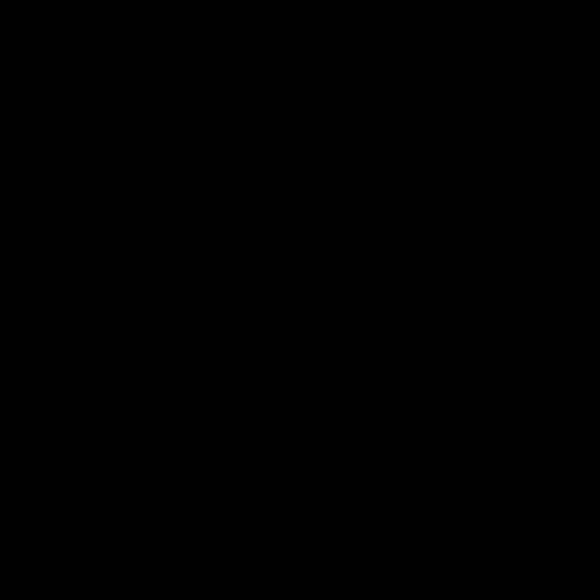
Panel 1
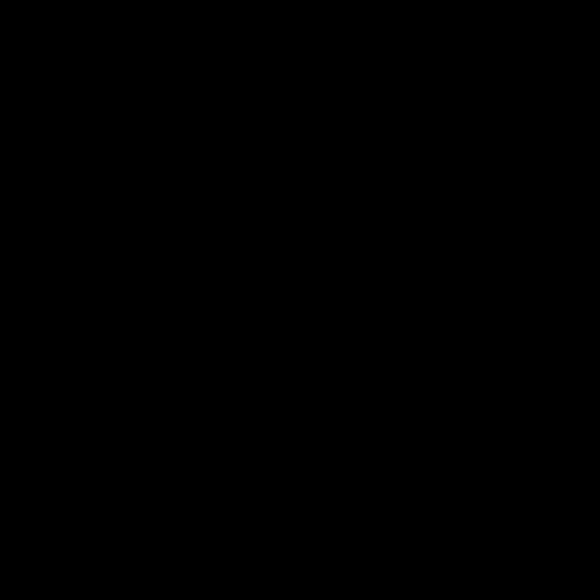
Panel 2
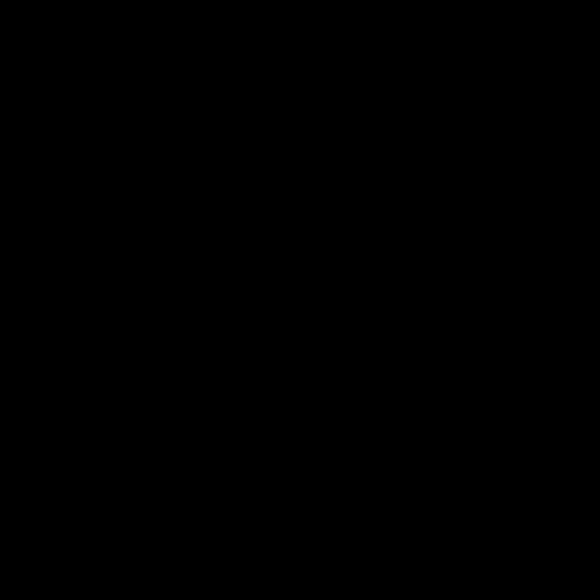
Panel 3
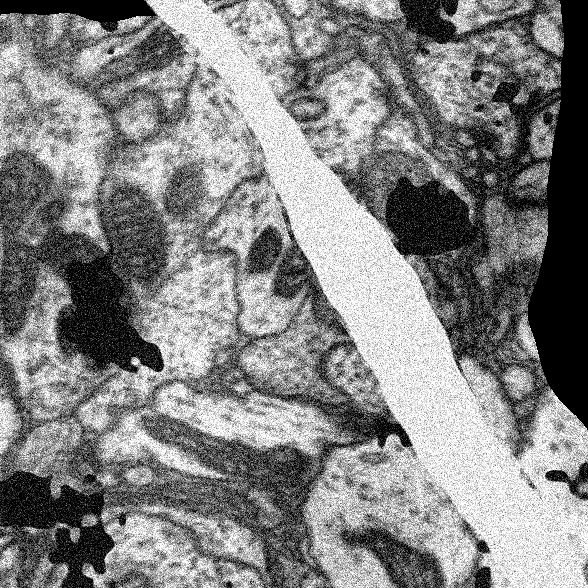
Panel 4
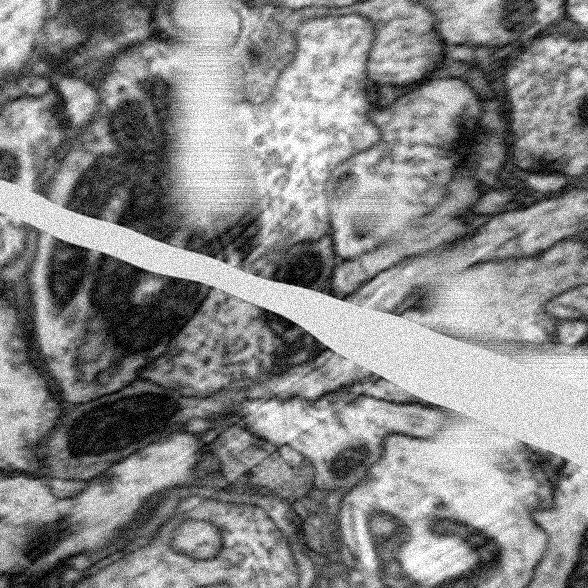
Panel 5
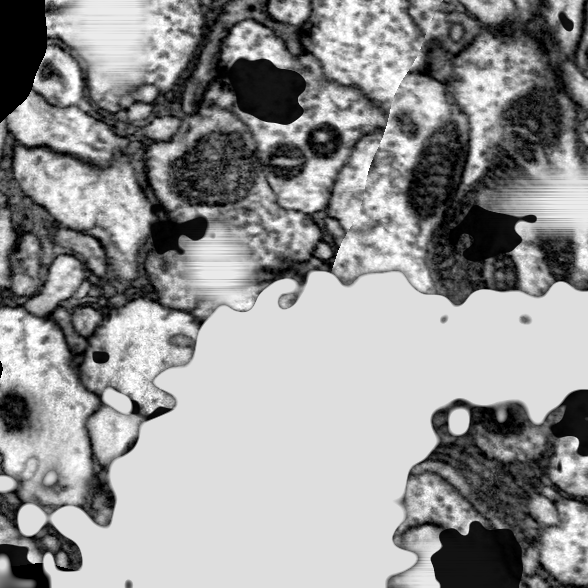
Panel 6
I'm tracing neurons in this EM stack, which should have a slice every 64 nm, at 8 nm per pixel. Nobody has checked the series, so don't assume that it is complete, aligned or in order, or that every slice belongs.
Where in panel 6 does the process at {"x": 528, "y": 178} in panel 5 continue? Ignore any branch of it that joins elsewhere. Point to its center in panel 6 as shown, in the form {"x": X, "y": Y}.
{"x": 137, "y": 112}

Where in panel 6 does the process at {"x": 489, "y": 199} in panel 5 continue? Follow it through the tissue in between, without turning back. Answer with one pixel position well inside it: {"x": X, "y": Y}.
{"x": 163, "y": 129}

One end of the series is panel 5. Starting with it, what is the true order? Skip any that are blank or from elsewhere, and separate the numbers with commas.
5, 6, 4

